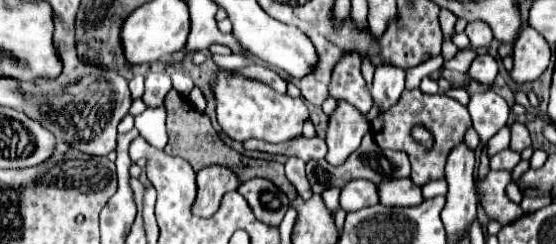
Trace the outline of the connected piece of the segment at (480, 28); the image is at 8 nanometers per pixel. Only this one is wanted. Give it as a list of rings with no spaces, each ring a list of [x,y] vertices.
[[[472,21],[472,23],[468,23],[466,35],[468,35],[468,39],[470,39],[470,47],[476,49],[476,51],[486,49],[486,47],[490,45],[490,41],[494,39],[490,27],[488,27],[486,23],[482,23],[482,21]]]

